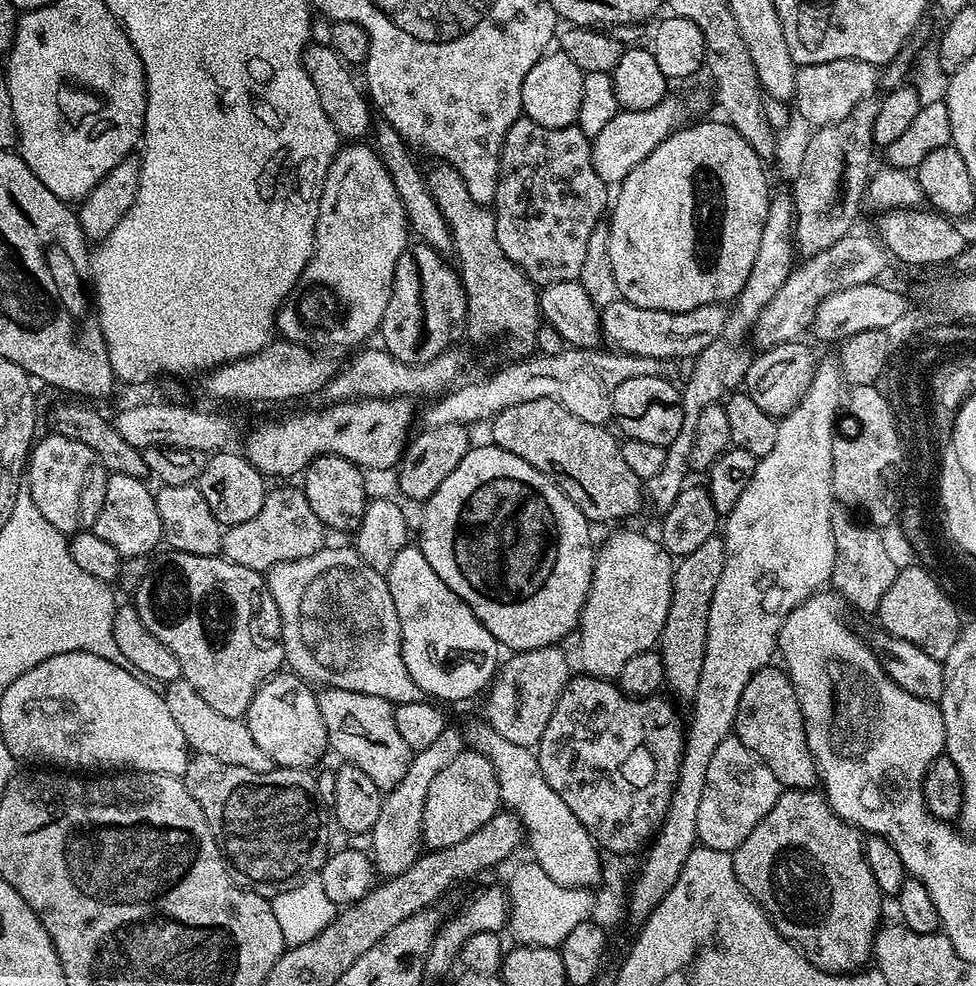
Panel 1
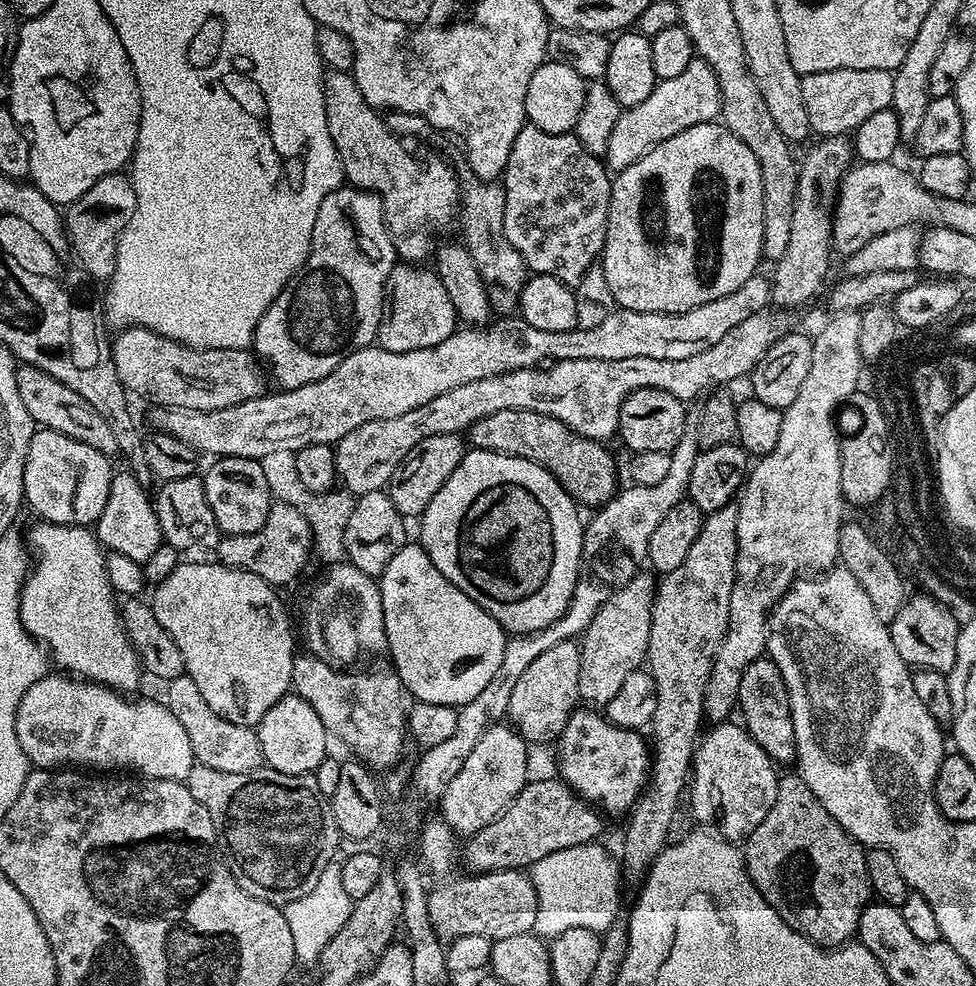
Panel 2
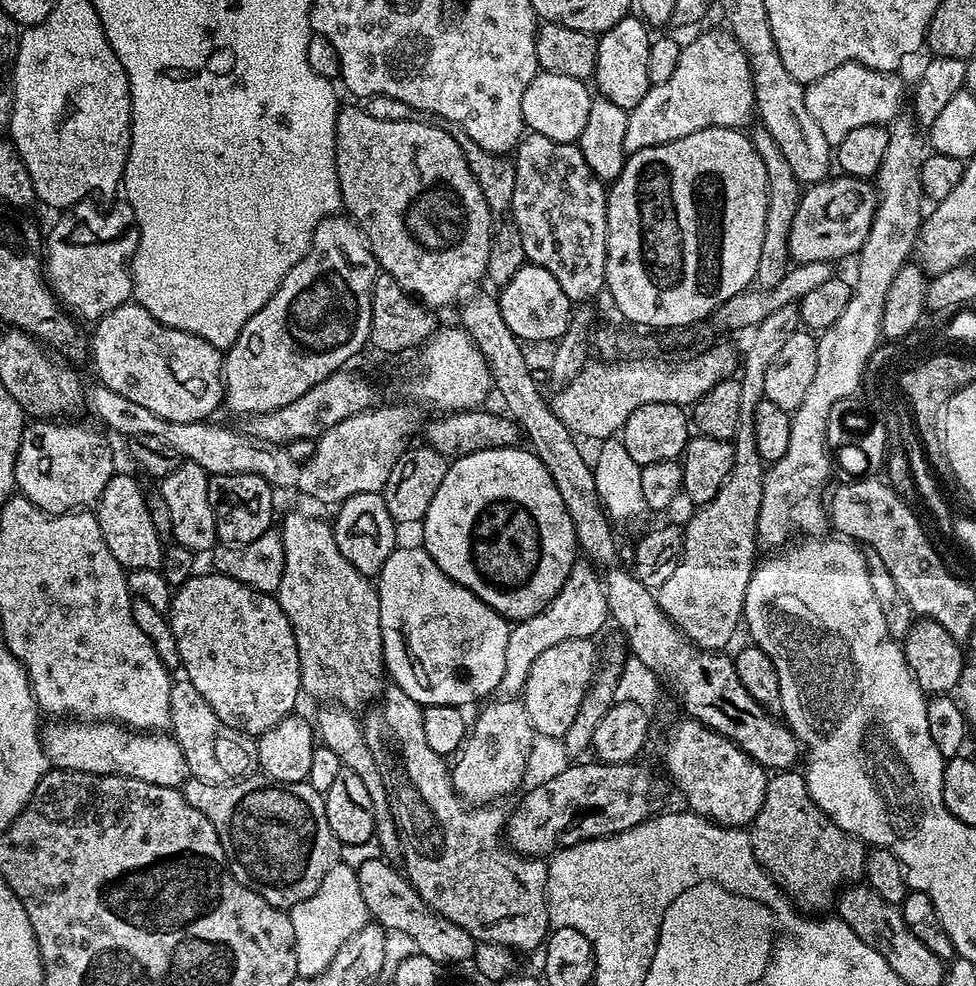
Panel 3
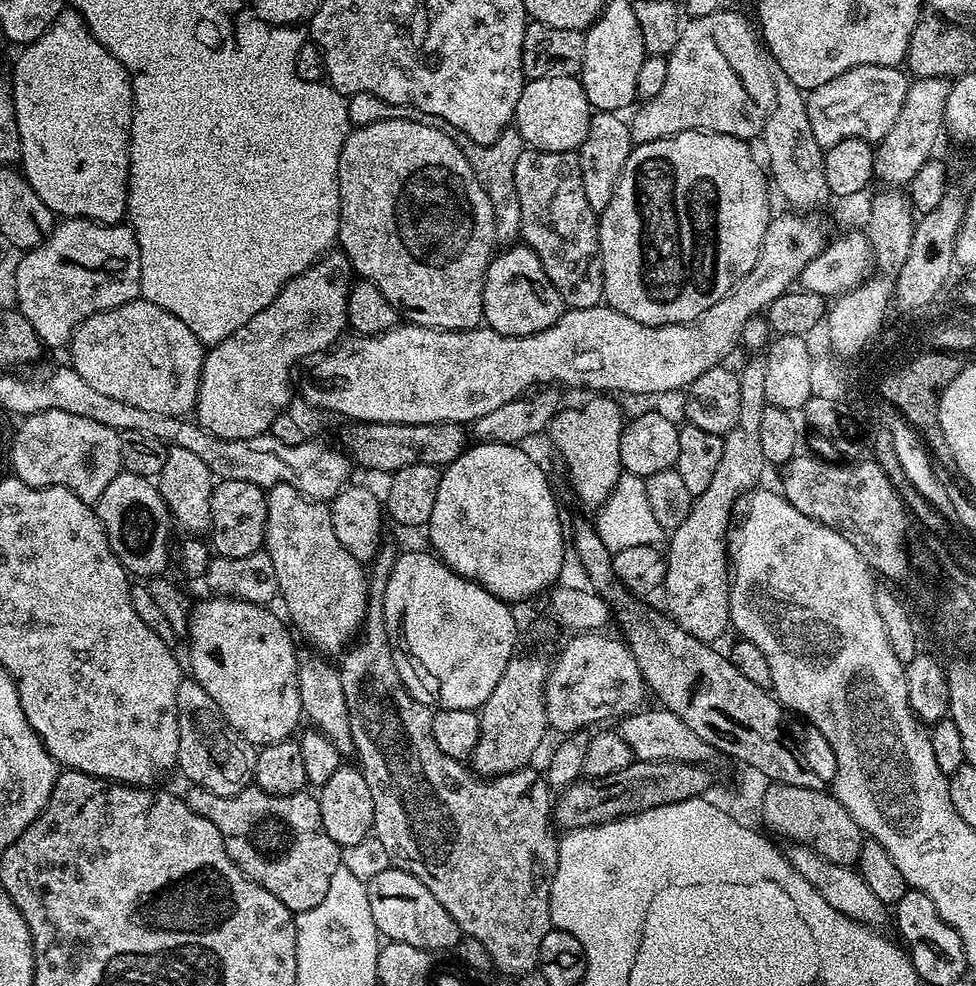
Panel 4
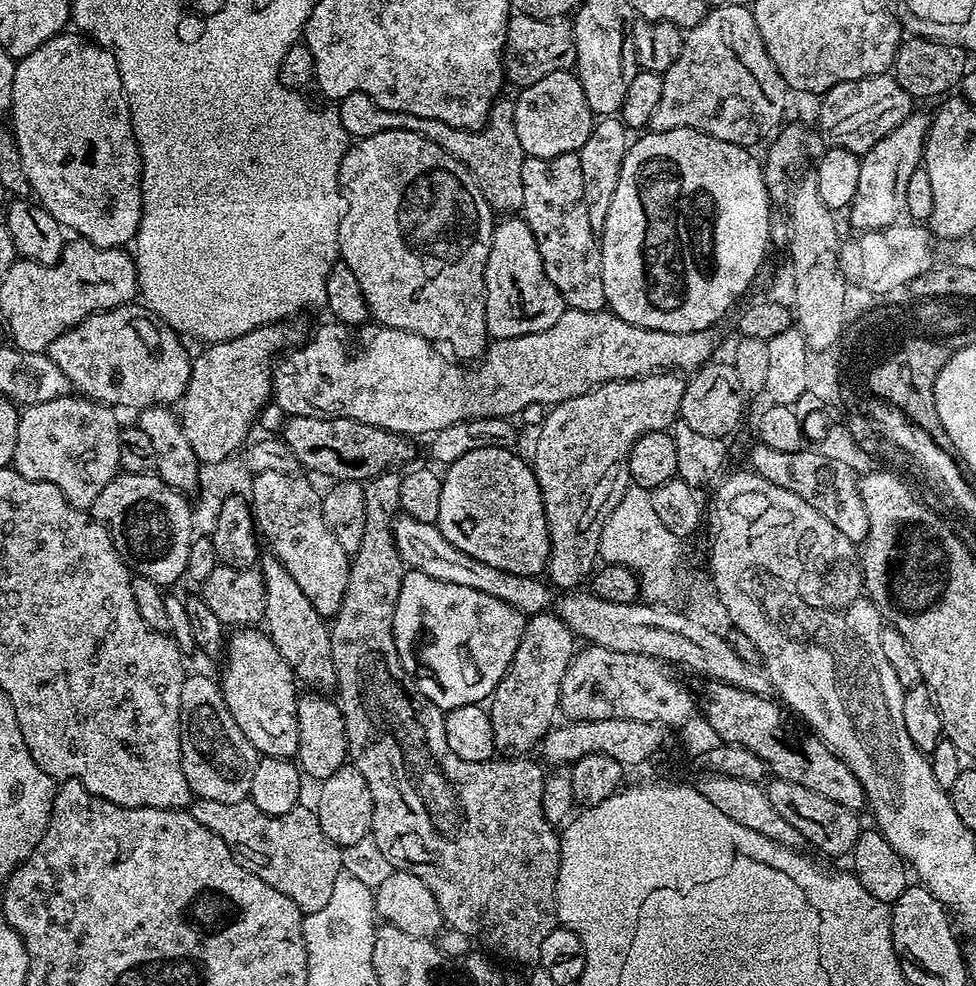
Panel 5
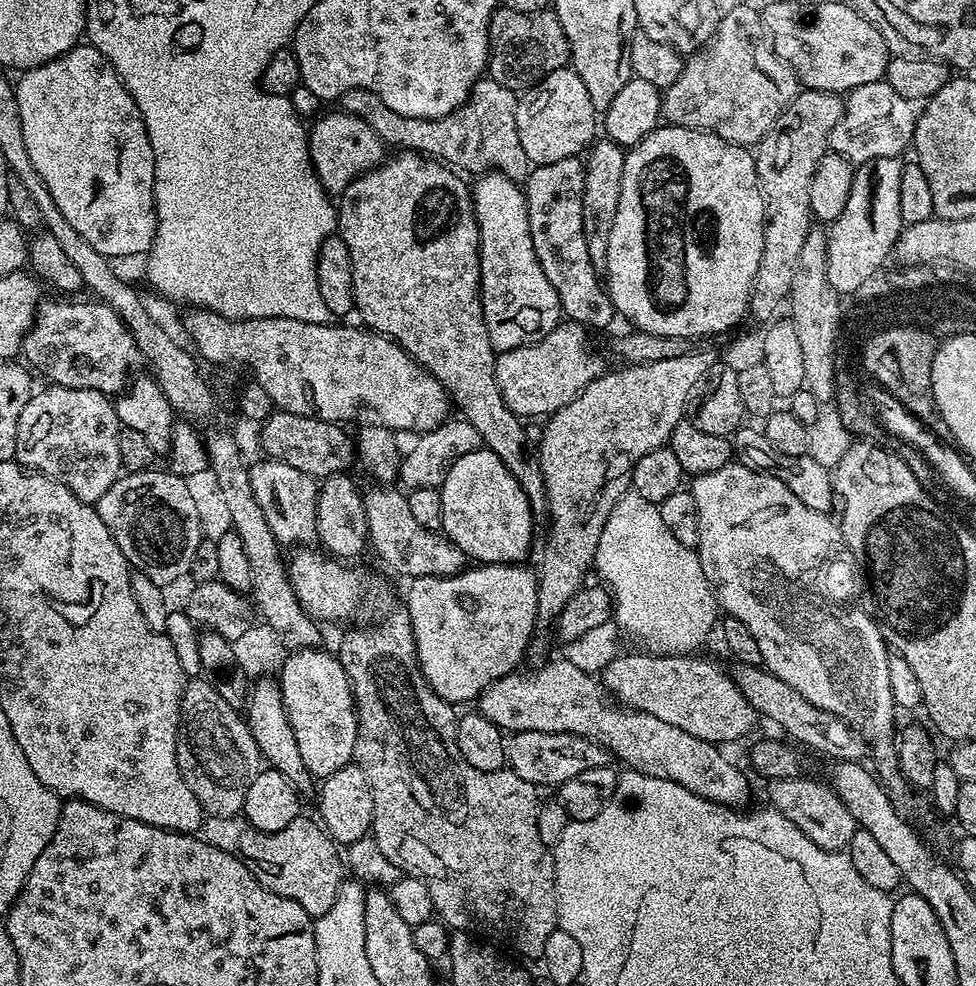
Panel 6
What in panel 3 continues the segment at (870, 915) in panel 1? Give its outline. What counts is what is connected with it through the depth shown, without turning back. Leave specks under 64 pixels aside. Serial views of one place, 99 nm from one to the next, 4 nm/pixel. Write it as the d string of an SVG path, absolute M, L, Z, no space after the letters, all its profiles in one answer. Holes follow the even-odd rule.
M780 770L769 775L766 798L762 802L762 810L750 825L750 835L757 862L784 889L789 900L809 913L820 914L831 909L836 903L838 893L855 885L863 877L866 855L864 841L842 830L842 826L835 824L820 809L814 802L814 798L810 798L810 790L799 771Z

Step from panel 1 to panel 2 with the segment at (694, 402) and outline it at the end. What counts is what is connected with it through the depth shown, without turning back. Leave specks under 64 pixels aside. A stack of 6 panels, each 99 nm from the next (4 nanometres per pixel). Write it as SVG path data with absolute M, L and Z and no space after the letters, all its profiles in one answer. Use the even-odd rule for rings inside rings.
M694 410L687 413L684 422L684 433L682 438L678 438L678 446L671 450L669 471L661 482L655 486L629 485L628 489L621 489L609 500L603 508L597 509L592 520L585 525L583 538L583 558L576 584L592 584L592 588L600 588L600 602L604 604L611 596L612 590L629 584L637 577L638 564L645 563L648 557L650 534L654 534L654 529L662 522L662 519L678 504L687 497L690 475L693 473L694 464L701 454L700 439L698 438L698 426L700 425L700 412ZM608 553L608 558L600 558L601 554Z

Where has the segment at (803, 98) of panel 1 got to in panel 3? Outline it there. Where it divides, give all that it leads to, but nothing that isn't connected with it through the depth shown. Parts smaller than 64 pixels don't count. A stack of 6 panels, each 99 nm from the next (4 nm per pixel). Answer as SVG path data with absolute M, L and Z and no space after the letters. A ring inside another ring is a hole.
M843 64L807 85L804 101L810 118L814 118L822 134L826 134L826 142L835 146L850 130L858 130L858 126L891 124L895 116L901 115L903 108L900 107L903 104L905 107L906 88L904 92L904 80L896 72L874 70L865 64Z

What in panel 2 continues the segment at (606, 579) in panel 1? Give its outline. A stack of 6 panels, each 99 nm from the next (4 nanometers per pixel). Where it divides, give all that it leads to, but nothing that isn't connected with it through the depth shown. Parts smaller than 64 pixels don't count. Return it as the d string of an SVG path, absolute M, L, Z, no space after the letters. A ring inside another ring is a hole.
M640 578L632 579L629 584L615 589L611 596L590 622L584 632L580 645L580 695L579 697L592 706L607 706L618 694L623 680L627 675L637 671L645 663L650 642L650 628L652 626L652 605L654 601L654 588L643 584Z

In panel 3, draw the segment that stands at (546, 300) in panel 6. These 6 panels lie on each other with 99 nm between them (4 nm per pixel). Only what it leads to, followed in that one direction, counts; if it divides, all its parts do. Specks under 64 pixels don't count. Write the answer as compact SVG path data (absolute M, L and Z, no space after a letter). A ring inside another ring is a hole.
M525 262L518 274L514 274L514 278L510 278L510 282L499 289L498 299L503 321L521 342L559 341L566 334L568 323L572 320L573 301L566 298L562 286L558 286L558 281L554 279L554 274L550 274L550 270L542 270L542 266L537 264Z

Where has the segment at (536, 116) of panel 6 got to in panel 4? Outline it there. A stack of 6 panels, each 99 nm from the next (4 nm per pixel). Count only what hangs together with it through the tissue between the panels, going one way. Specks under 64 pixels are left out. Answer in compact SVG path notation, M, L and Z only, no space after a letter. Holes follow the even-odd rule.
M577 77L528 80L522 98L518 98L514 128L527 147L547 152L576 152L586 138L593 111Z

